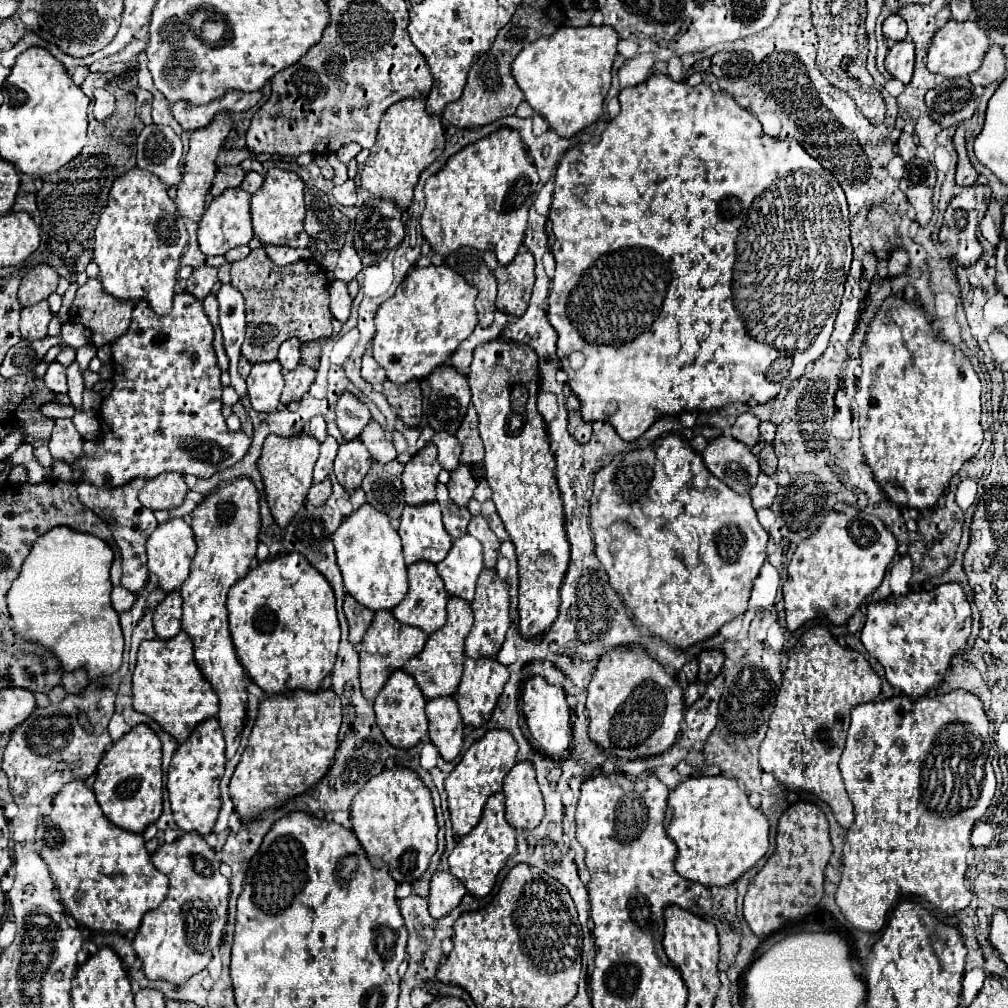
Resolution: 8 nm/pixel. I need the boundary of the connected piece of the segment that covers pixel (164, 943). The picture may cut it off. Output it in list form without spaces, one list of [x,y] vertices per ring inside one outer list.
[[[187,832],[187,834],[179,836],[175,842],[159,846],[151,858],[153,858],[155,868],[169,878],[169,894],[159,908],[155,908],[143,916],[143,922],[133,940],[133,948],[143,962],[143,972],[147,978],[151,978],[151,980],[163,978],[173,984],[183,984],[189,976],[207,968],[213,952],[219,946],[219,940],[223,936],[223,928],[227,922],[229,880],[219,872],[221,862],[217,860],[215,850],[197,832]]]

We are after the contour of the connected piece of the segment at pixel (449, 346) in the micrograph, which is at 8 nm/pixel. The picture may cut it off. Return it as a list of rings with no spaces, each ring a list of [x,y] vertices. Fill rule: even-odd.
[[[445,264],[413,268],[403,278],[393,298],[385,300],[375,314],[377,332],[373,338],[373,356],[387,370],[387,378],[395,384],[405,384],[409,380],[423,380],[431,374],[435,366],[443,364],[477,324],[475,296],[477,296],[475,286],[467,284],[463,276],[459,276],[455,270],[447,268]]]

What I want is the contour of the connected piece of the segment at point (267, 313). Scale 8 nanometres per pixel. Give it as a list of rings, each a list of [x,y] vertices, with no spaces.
[[[257,248],[247,258],[231,262],[231,284],[245,298],[247,336],[241,348],[249,362],[275,360],[279,346],[293,336],[301,342],[331,336],[331,282],[325,268],[315,260],[297,260],[287,266],[277,266],[267,258],[265,248]]]

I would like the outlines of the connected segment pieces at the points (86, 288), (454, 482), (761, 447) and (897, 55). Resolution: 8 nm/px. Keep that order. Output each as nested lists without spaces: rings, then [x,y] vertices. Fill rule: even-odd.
[[[87,278],[87,282],[83,286],[79,286],[79,290],[75,294],[69,316],[71,316],[71,322],[81,324],[95,334],[95,336],[91,336],[91,342],[95,346],[103,346],[103,344],[111,344],[123,332],[127,332],[127,328],[131,324],[131,312],[133,312],[133,302],[131,300],[115,298],[115,296],[105,292],[99,278]]]
[[[459,464],[449,478],[449,496],[457,506],[467,506],[469,498],[473,496],[473,490],[477,486],[477,480],[471,476],[471,470],[467,464]]]
[[[759,442],[759,444],[755,444],[755,448],[751,448],[751,452],[759,458],[761,472],[765,472],[767,476],[775,476],[775,472],[777,472],[777,456],[773,452],[773,446],[767,444],[767,442]]]
[[[903,40],[903,42],[897,42],[887,58],[885,58],[885,68],[887,72],[901,80],[903,84],[909,84],[911,80],[911,74],[913,74],[913,56],[915,56],[915,46],[911,40]]]

